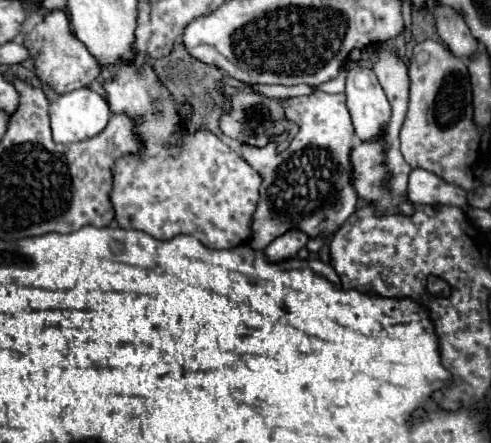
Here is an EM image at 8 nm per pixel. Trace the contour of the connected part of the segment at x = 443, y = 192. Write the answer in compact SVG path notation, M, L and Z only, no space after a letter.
M416 168L408 180L408 200L412 204L450 204L468 208L466 192L454 184L446 184L436 174Z

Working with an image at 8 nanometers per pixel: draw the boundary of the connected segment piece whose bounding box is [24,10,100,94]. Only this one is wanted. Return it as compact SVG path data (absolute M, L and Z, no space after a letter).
M62 10L50 12L24 40L24 46L28 46L34 62L36 62L36 76L48 84L52 90L64 94L72 92L76 88L88 86L94 78L100 74L98 62L84 50L84 44L76 40L76 36L70 30L70 20Z

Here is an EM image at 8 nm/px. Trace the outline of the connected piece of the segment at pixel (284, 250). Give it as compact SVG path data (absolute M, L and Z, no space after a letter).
M294 228L294 232L286 232L286 234L278 236L278 240L272 240L264 248L264 254L272 262L288 260L288 258L294 258L298 254L298 250L306 246L306 242L308 242L308 236Z

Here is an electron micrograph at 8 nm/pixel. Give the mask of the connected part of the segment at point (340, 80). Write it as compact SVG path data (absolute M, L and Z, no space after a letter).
M340 72L334 80L322 84L320 90L326 90L326 92L344 92L344 78L346 78L346 72Z

